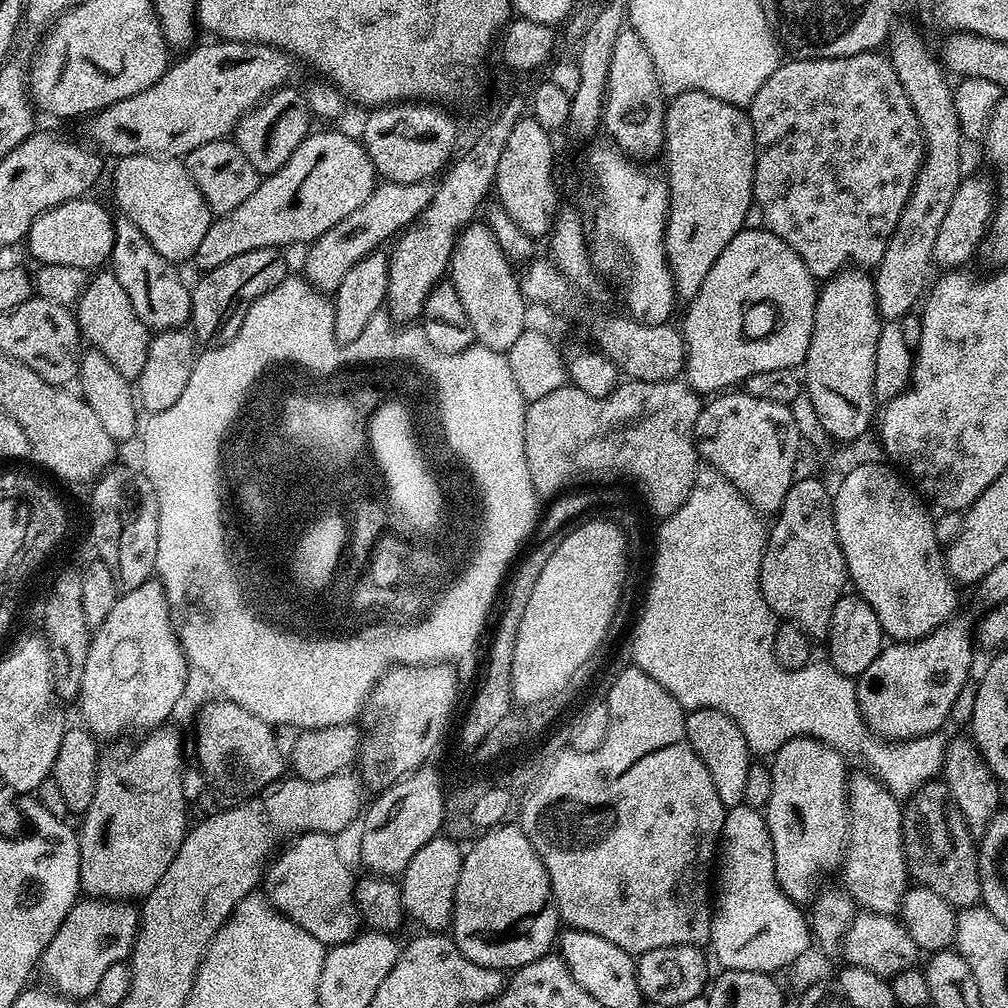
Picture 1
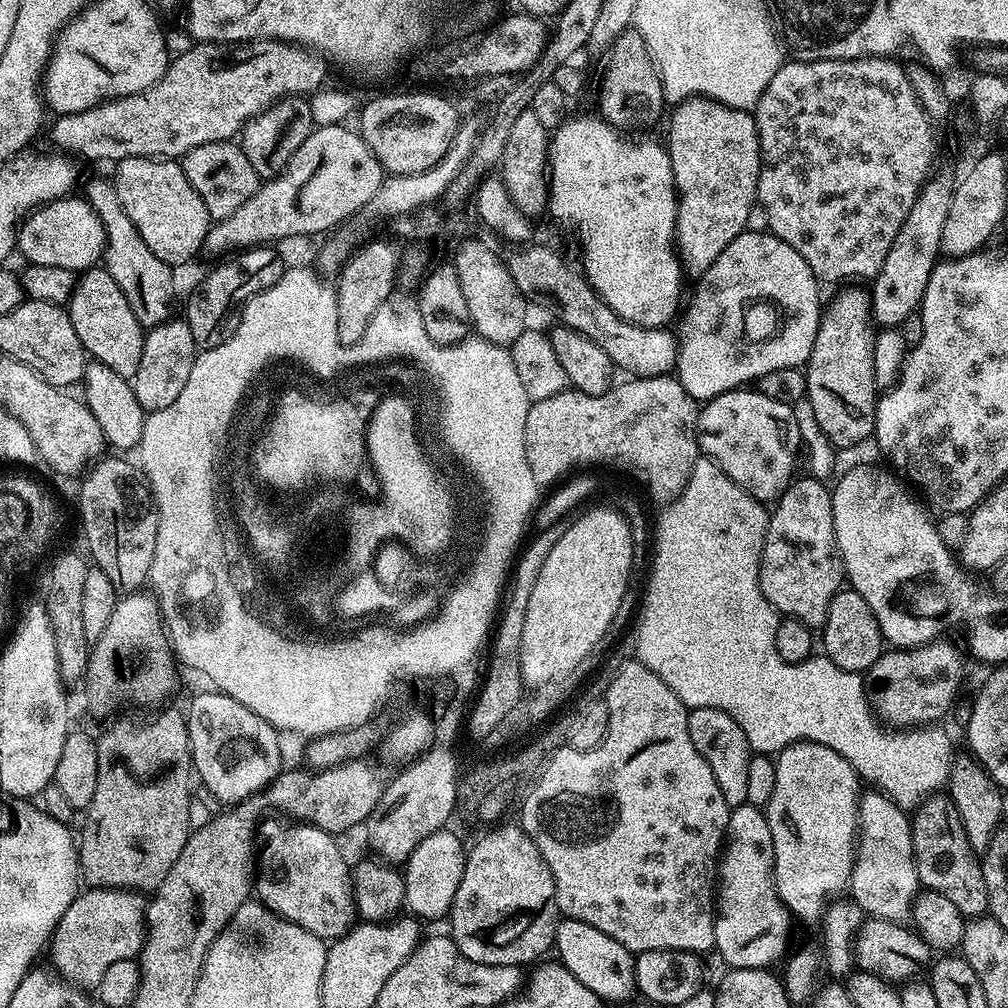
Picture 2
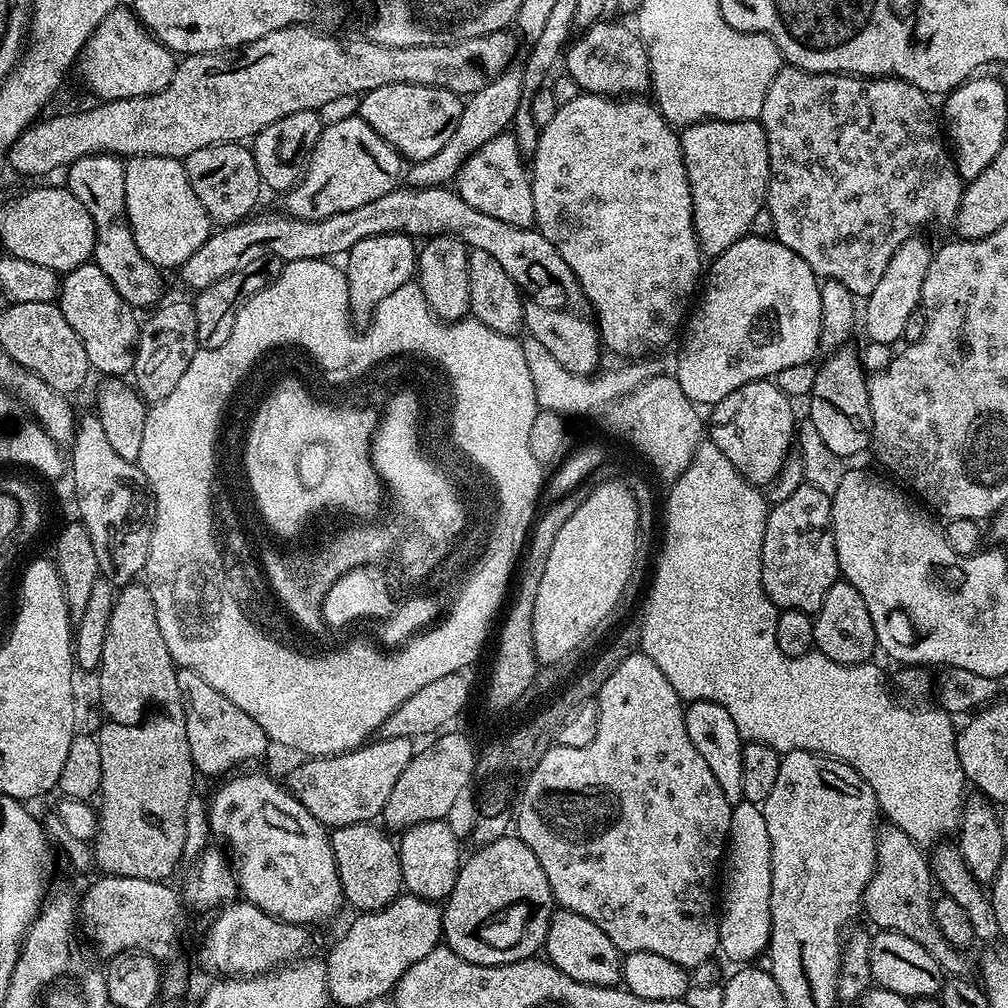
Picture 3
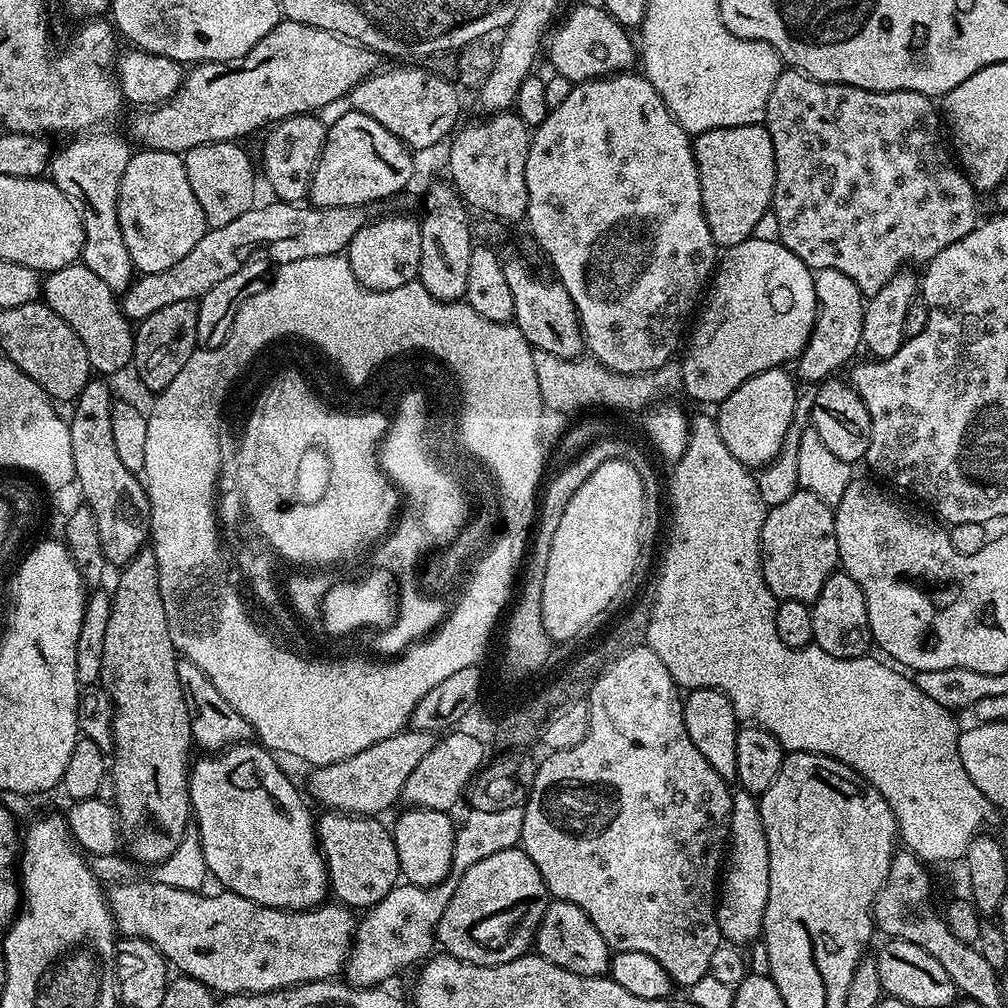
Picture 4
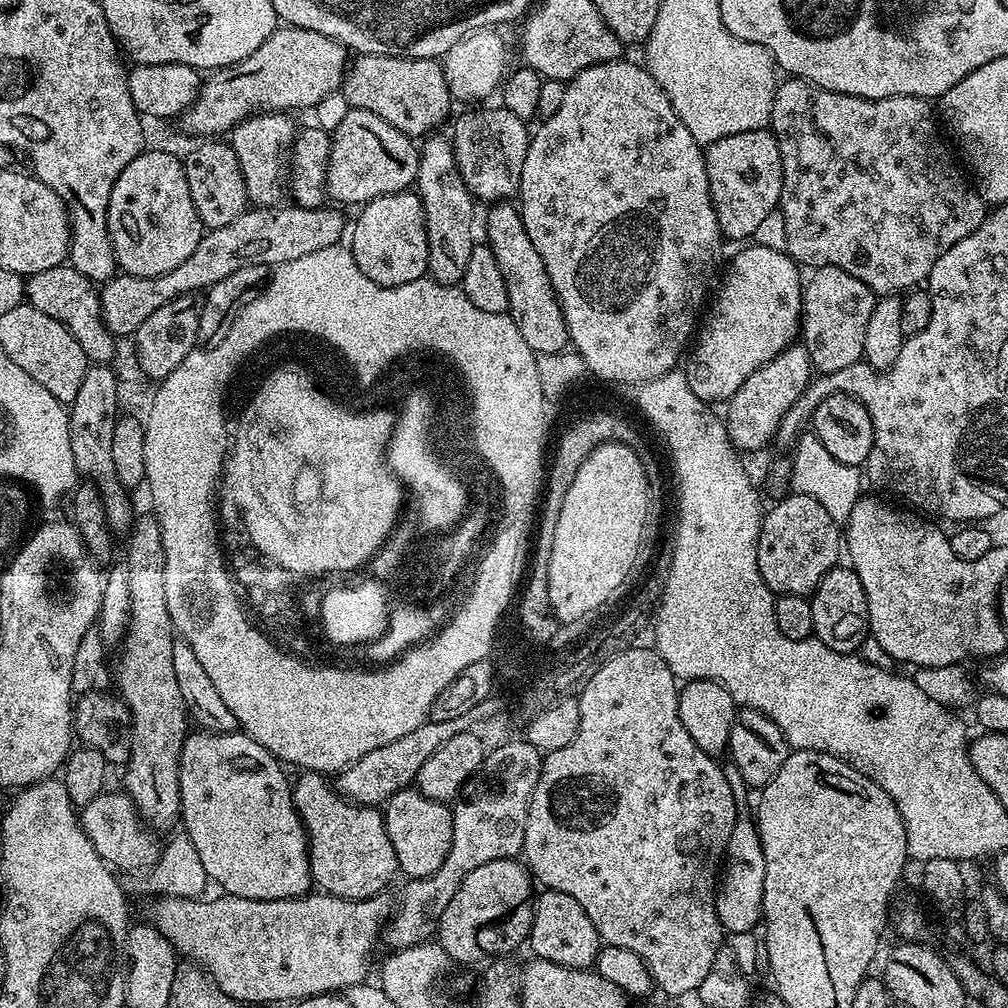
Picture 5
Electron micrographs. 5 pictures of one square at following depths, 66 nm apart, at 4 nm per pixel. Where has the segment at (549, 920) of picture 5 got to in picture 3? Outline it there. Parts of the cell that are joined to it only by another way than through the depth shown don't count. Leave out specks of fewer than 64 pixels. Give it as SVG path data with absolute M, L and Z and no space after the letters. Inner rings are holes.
M553 911L552 921L544 939L543 951L548 952L547 959L562 974L570 974L578 982L586 982L603 988L614 988L622 980L622 953L619 948L590 922L590 918L582 918L582 914Z

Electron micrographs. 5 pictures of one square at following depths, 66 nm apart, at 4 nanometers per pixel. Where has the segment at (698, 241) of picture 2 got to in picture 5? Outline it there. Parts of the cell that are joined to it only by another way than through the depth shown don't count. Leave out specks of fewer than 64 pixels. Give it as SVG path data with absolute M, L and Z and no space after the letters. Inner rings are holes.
M759 128L730 134L730 138L718 138L718 142L704 148L704 161L721 237L747 241L766 214L777 211L780 203L782 154L775 136L768 128Z

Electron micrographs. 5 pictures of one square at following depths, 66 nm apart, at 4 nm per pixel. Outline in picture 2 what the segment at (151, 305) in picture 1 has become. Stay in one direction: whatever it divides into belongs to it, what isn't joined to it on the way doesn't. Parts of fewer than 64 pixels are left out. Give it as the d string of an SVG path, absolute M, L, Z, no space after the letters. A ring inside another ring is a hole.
M111 179L92 180L85 186L84 192L88 204L98 214L104 227L103 267L108 269L110 278L118 282L122 294L126 294L126 302L130 302L130 310L134 310L138 322L145 329L150 329L169 319L173 315L172 299L176 296L173 265L162 262L162 258L158 258L158 254L142 242L142 234L138 234L134 222L130 222L130 214L126 214L126 206L122 206L122 198L118 198L118 190Z

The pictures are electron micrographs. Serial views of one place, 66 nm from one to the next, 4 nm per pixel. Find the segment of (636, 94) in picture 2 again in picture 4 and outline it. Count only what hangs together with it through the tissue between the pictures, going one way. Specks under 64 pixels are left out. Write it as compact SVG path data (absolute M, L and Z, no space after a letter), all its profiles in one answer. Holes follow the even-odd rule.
M580 4L562 20L551 29L546 40L546 56L548 52L555 75L573 82L594 80L627 72L632 63L637 63L638 48L633 37L632 40L628 37L631 36L629 29L622 27L603 6Z

